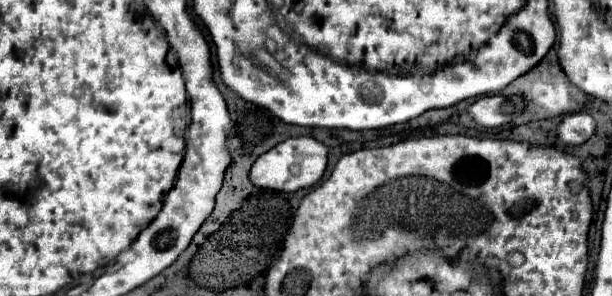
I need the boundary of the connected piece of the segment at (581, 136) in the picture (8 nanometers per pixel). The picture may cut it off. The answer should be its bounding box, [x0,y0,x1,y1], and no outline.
[557,113,595,145]

